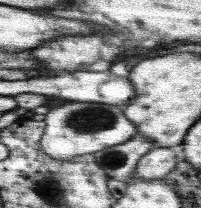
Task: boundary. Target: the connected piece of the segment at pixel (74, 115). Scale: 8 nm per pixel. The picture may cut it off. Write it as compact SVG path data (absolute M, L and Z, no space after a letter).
M66 102L49 110L44 120L46 128L40 140L41 149L46 155L60 160L68 160L78 155L92 155L114 144L124 144L134 134L138 134L136 126L126 120L120 106L96 102Z

